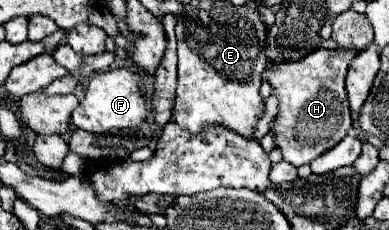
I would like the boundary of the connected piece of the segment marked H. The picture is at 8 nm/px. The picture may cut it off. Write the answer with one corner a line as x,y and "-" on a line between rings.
319,47
299,61
265,65
261,81
267,81
279,99
279,113
271,121
271,135
275,147
283,151
283,161
295,167
311,163
347,135
351,111
345,93
345,73
355,55
355,51
327,51

